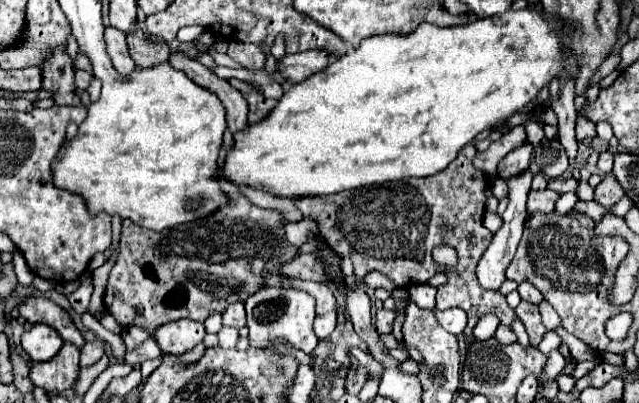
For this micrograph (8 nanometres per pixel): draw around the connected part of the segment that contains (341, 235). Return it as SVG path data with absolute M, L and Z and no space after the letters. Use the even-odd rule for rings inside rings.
M467 145L459 151L457 159L437 175L341 191L339 195L327 197L303 197L295 199L295 207L305 217L319 221L325 243L337 255L351 257L355 279L359 281L367 273L377 271L387 275L399 289L425 283L437 271L437 263L433 263L433 247L455 247L457 267L449 271L449 283L437 288L436 308L441 311L451 307L463 309L469 319L469 329L473 329L485 313L495 313L503 325L511 325L515 311L507 305L505 295L483 289L475 277L475 267L494 234L483 224L487 181L481 171L471 165L473 155L475 147ZM469 233L473 235L471 245Z

